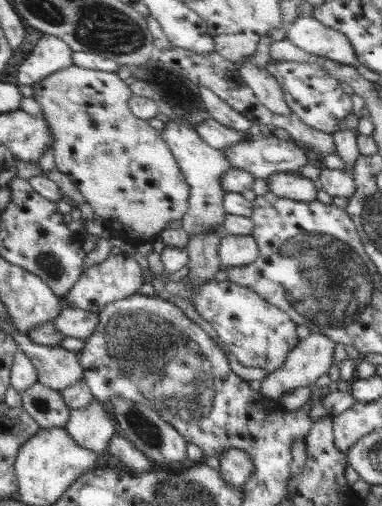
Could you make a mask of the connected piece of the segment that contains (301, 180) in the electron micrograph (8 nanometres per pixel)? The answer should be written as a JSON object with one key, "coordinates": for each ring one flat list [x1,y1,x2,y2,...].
{"coordinates":[[283,172,272,175,269,179,270,190,284,198,300,202,314,202,319,199,320,186,303,174]]}

